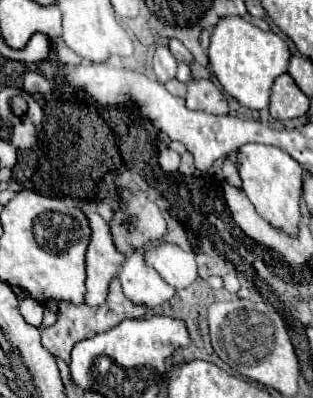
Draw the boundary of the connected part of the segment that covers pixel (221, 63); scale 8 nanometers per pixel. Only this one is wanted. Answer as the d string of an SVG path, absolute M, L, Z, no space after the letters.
M227 16L221 18L215 30L211 32L211 44L207 56L215 78L229 96L233 96L243 108L263 110L269 106L271 86L275 78L287 72L291 52L287 42L275 32L259 30L257 26L245 22L239 16Z

